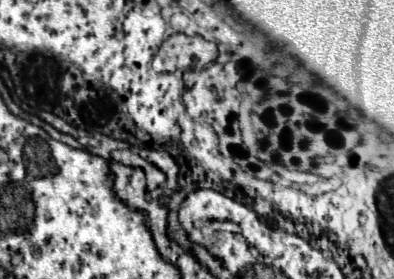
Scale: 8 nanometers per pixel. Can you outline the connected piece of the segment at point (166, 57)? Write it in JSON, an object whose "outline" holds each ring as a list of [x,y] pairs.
{"outline":[[[172,34],[168,36],[160,50],[152,58],[152,66],[156,72],[174,72],[186,70],[192,66],[194,58],[194,38],[186,34]]]}

